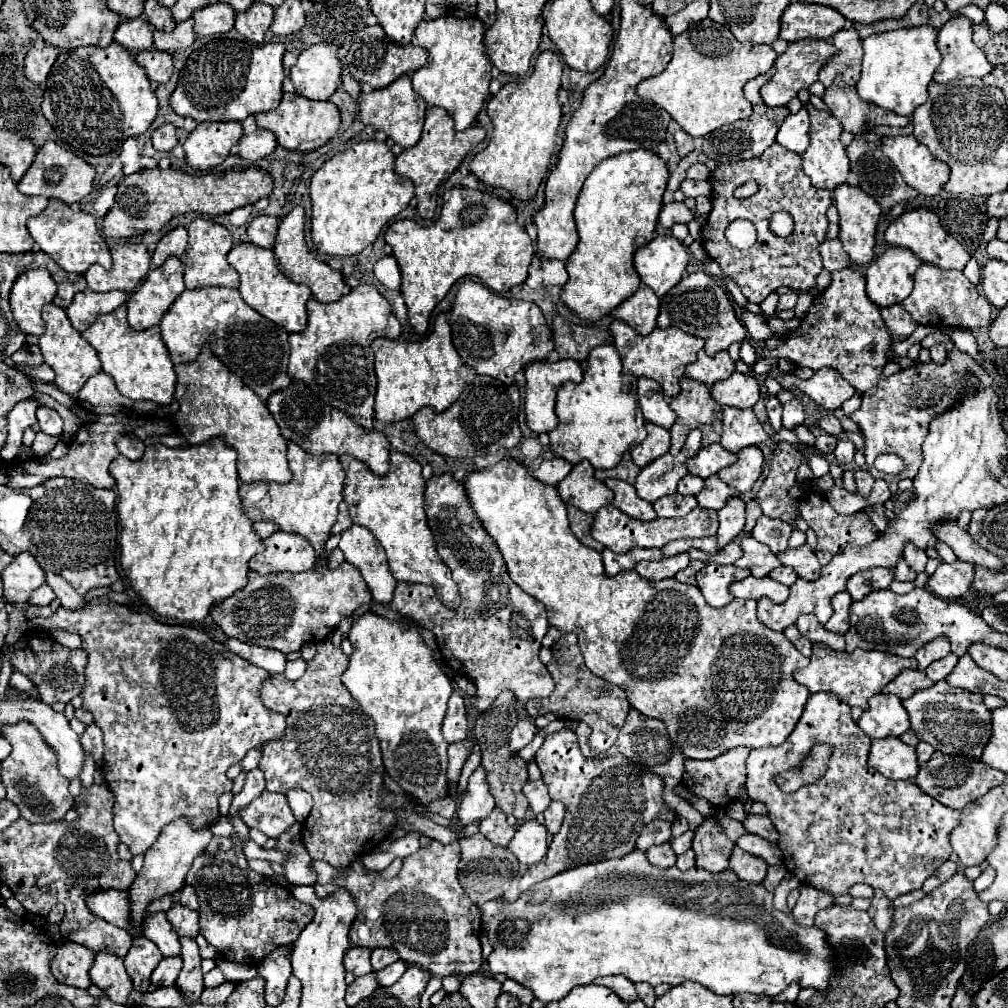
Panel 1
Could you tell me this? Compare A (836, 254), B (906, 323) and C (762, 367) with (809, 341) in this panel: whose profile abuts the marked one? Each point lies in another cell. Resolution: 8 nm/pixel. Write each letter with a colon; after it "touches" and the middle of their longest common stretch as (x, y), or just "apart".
A: touches (840, 269)
B: touches (885, 325)
C: touches (768, 357)

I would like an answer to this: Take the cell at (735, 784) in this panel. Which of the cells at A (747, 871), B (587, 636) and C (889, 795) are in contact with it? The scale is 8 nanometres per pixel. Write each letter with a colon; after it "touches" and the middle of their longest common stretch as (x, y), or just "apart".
A: apart
B: touches (721, 754)
C: touches (746, 767)

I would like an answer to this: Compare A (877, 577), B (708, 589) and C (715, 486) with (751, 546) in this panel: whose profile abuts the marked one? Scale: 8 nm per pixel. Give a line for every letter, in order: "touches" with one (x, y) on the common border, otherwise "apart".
A: apart
B: touches (743, 568)
C: apart

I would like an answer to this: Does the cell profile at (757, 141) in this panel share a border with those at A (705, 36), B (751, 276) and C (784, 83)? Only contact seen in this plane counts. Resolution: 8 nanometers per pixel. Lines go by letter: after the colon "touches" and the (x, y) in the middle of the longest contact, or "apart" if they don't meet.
A: touches (741, 118)
B: touches (747, 158)
C: touches (763, 100)

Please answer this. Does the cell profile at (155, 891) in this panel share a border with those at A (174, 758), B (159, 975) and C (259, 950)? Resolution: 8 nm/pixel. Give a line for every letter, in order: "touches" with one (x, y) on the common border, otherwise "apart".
A: touches (173, 821)
B: apart
C: touches (191, 866)

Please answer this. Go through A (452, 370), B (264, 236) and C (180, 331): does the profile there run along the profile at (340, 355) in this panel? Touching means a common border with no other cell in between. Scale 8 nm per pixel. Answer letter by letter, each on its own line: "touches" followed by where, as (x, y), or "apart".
A: touches (374, 368)
B: apart
C: touches (288, 358)

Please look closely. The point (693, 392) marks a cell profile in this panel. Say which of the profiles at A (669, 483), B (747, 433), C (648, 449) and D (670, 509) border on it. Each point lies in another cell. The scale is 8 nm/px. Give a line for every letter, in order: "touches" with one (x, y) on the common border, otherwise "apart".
A: touches (685, 440)
B: touches (721, 424)
C: touches (670, 441)
D: apart

